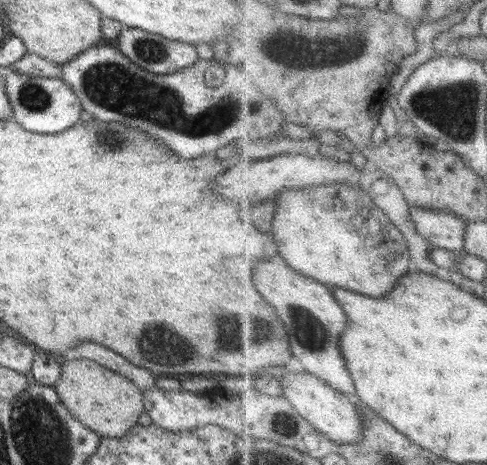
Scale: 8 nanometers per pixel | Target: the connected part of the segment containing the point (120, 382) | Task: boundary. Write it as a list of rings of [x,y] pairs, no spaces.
[[[88,359],[64,360],[60,379],[52,387],[70,414],[100,438],[126,437],[145,412],[143,392],[134,383]]]

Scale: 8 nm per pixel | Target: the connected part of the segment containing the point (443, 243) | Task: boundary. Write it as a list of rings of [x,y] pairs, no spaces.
[[[411,206],[411,215],[417,231],[438,248],[454,252],[465,250],[469,221],[448,211],[424,207]]]

